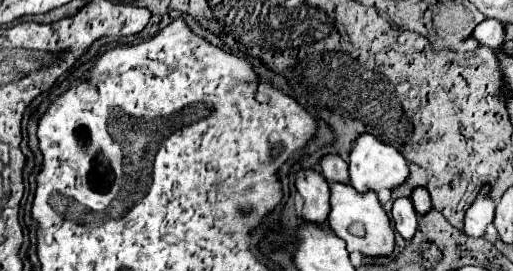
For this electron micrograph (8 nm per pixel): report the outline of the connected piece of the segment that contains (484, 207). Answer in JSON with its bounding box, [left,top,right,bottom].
[463,183,495,237]

